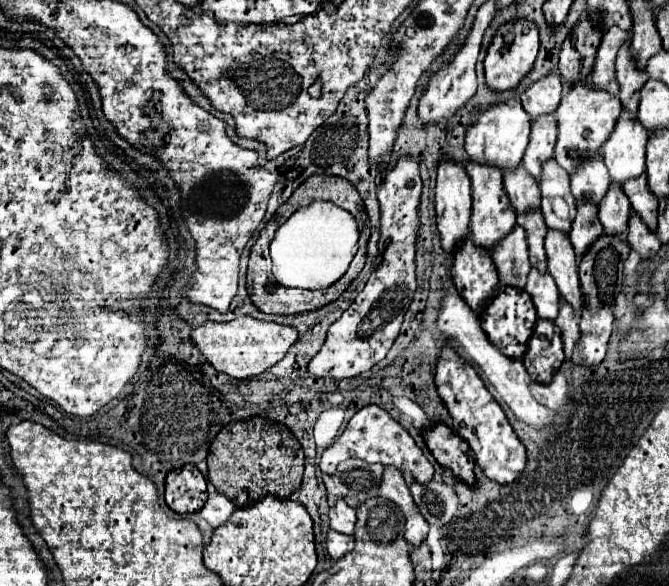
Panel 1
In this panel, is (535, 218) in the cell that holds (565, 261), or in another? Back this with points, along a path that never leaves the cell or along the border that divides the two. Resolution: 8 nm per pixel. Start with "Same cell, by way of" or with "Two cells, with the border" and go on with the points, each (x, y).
Two cells, with the border (547, 273), (548, 264), (545, 252), (545, 238), (549, 230)

